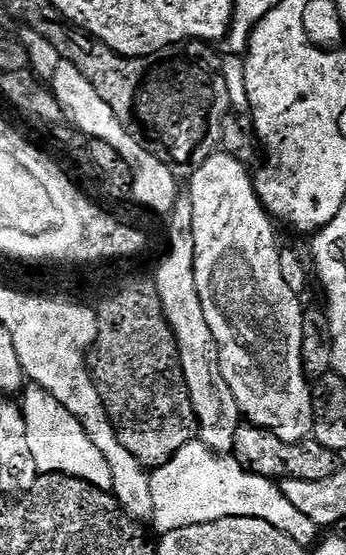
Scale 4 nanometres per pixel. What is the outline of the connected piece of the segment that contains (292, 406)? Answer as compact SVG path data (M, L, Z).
M216 151L212 157L207 157L203 162L198 162L199 170L192 172L189 177L191 181L191 206L193 207L193 243L195 244L195 282L197 283L197 295L201 299L201 307L205 311L205 319L209 323L209 331L213 331L213 339L217 339L219 348L219 366L225 383L229 383L229 391L233 391L233 399L237 399L240 414L250 424L259 425L262 429L268 429L276 433L286 441L302 441L312 436L315 428L315 416L313 415L313 403L311 402L311 385L309 378L303 371L303 310L304 302L301 303L300 294L285 283L285 275L281 275L281 259L279 251L281 242L275 238L276 226L266 209L259 202L259 196L255 193L255 184L248 166L238 162L231 153L227 151Z

